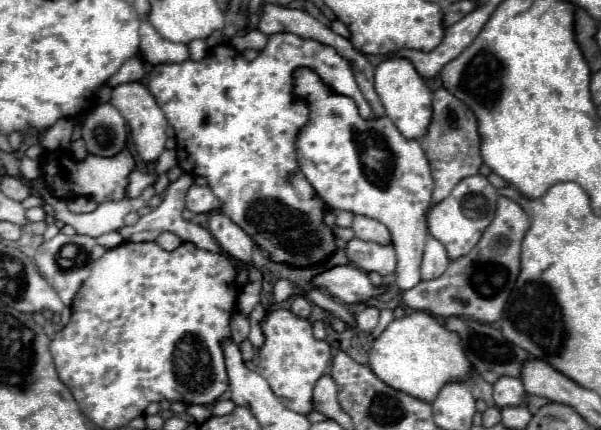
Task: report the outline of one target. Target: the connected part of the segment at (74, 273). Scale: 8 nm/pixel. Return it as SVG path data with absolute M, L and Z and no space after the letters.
M58 232L52 240L46 240L40 244L40 248L36 250L36 256L34 256L34 262L40 270L40 276L58 292L58 296L62 298L62 302L66 306L72 304L72 298L76 296L76 292L80 290L80 286L84 284L84 280L88 278L90 274L90 252L92 248L96 246L96 238L92 236L66 236L62 232Z

